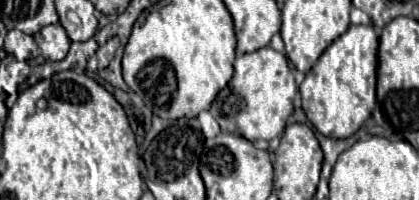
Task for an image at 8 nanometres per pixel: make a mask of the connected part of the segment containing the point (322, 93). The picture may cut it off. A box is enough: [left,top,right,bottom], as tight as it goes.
[299,25,379,139]

